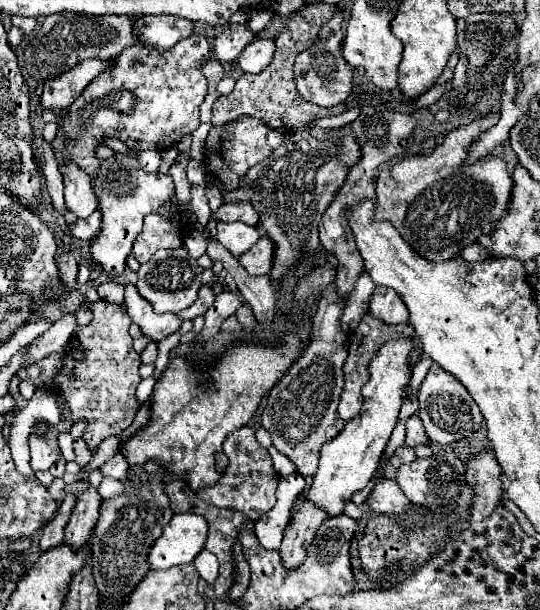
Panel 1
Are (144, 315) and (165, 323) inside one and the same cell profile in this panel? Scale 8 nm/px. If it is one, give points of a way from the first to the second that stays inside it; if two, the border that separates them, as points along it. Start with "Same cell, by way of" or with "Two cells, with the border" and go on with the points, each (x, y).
Same cell, by way of (155, 323)

